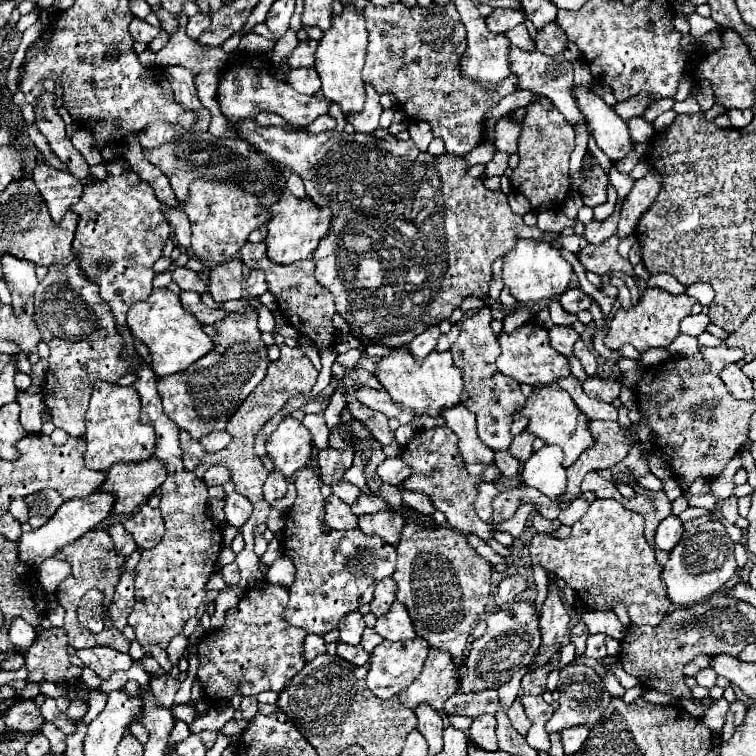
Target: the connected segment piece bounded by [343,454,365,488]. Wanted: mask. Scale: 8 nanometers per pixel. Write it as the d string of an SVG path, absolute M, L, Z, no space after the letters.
M355 454L355 460L353 460L353 466L345 472L345 476L343 476L347 482L351 482L351 484L355 484L355 486L359 486L359 488L363 488L365 486L365 476L363 476L363 458L361 458L361 454Z

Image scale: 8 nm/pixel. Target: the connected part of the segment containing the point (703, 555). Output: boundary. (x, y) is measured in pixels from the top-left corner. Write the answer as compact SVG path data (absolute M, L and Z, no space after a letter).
M705 522L685 532L679 544L671 550L669 560L661 572L661 580L667 586L669 602L675 606L691 606L707 598L711 592L723 588L737 572L733 546L735 544L731 542L721 522Z

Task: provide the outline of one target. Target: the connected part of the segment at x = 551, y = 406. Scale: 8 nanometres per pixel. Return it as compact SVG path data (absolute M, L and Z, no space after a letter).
M543 386L543 388L533 388L531 396L527 398L525 406L519 408L515 412L515 418L527 418L529 424L525 428L525 432L531 432L535 438L543 440L545 444L555 444L563 450L563 466L571 466L579 454L583 450L587 450L591 446L591 434L587 430L587 418L579 412L579 408L573 404L571 396L565 390L557 390L551 386Z

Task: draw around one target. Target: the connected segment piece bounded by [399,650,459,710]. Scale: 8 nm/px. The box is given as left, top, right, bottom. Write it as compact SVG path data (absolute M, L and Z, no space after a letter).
M429 650L419 678L399 694L399 702L405 708L417 708L419 704L429 704L441 710L445 700L453 696L459 688L459 680L453 680L453 664L449 652Z

